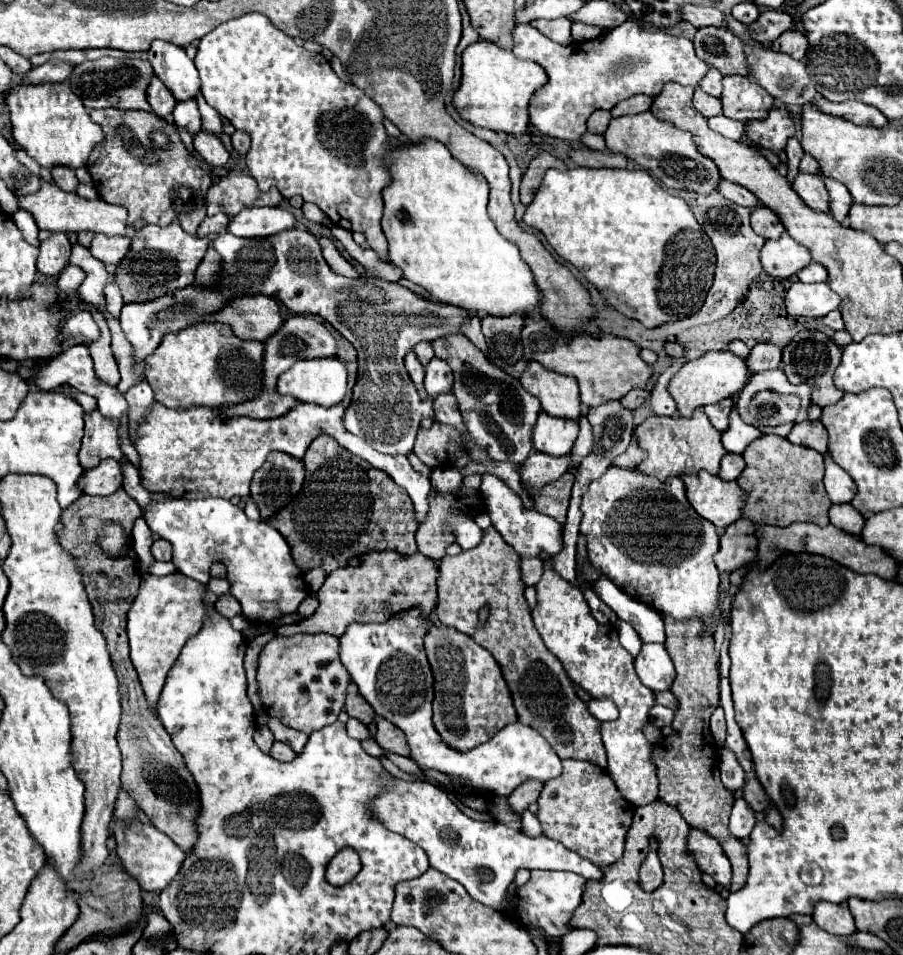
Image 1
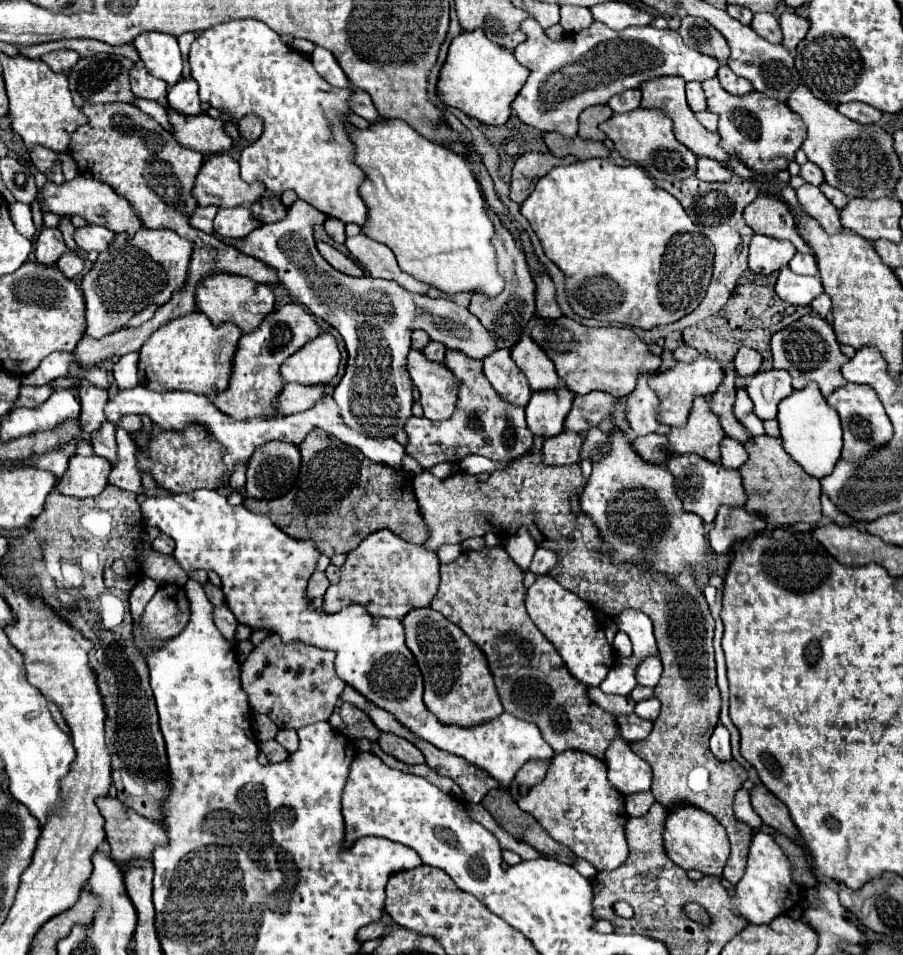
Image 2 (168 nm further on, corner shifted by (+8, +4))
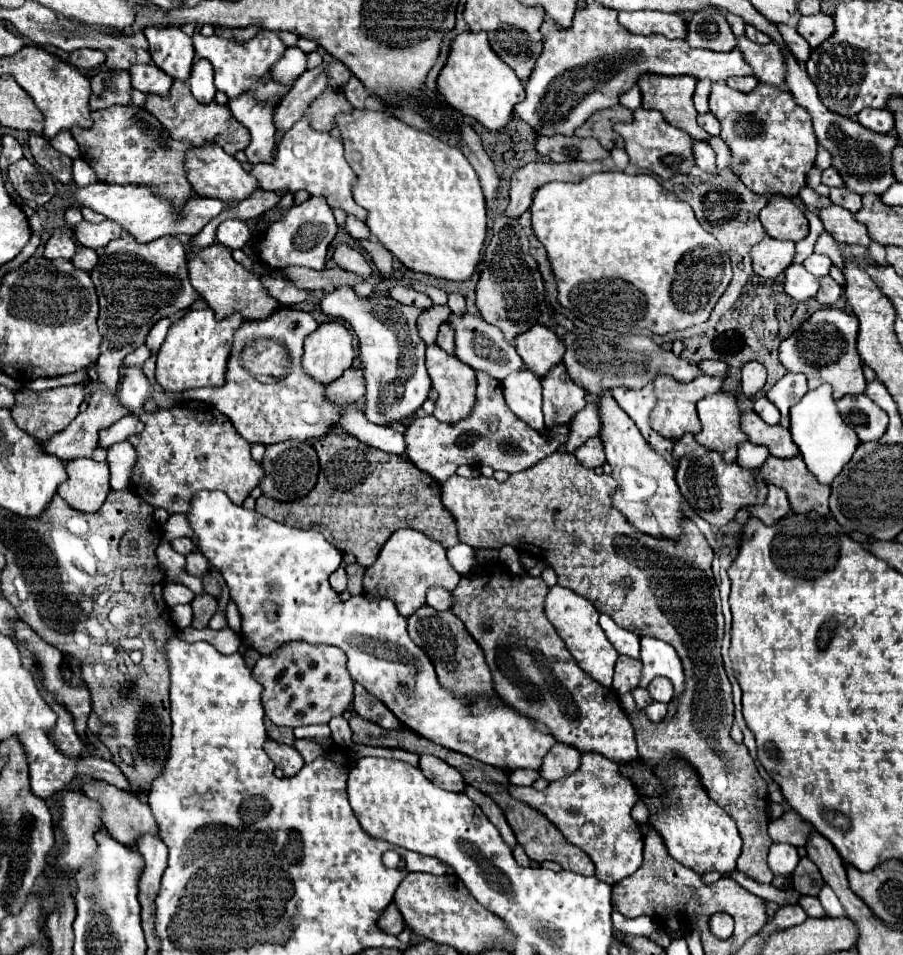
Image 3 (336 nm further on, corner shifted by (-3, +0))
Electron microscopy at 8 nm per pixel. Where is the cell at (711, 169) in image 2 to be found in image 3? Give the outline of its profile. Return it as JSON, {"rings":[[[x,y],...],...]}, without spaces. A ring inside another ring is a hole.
{"rings":[[[701,140],[693,142],[693,158],[701,170],[709,170],[709,172],[715,170],[715,154],[707,142]]]}

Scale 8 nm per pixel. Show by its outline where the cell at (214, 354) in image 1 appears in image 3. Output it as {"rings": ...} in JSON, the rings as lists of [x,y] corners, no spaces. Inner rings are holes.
{"rings":[[[211,308],[189,310],[179,322],[171,324],[167,340],[157,352],[157,384],[169,392],[201,386],[223,386],[225,362],[231,350],[233,334],[241,322],[241,314],[231,314],[223,320],[217,320]]]}

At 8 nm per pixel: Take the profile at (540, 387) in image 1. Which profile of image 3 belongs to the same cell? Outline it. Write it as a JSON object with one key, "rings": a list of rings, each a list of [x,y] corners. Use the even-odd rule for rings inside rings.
{"rings":[[[535,324],[527,332],[519,334],[515,338],[515,348],[525,366],[539,378],[543,378],[555,364],[559,364],[565,354],[565,346],[557,334],[541,324]]]}

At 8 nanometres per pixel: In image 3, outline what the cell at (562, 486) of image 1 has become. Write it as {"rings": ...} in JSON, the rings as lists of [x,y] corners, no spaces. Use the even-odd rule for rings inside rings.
{"rings":[[[553,452],[553,456],[545,458],[545,462],[523,470],[521,474],[509,476],[505,482],[497,482],[495,478],[461,478],[453,476],[443,482],[443,504],[457,520],[459,540],[469,544],[471,548],[503,548],[513,546],[515,550],[527,550],[535,558],[545,558],[549,566],[555,568],[559,576],[559,586],[573,590],[575,594],[587,598],[601,614],[611,616],[621,628],[631,630],[639,638],[653,636],[671,644],[685,670],[687,688],[677,704],[677,714],[669,722],[653,724],[643,716],[643,710],[637,710],[629,716],[635,738],[639,758],[647,762],[661,762],[665,754],[673,754],[685,758],[699,774],[709,798],[713,798],[725,812],[735,820],[739,834],[743,838],[743,852],[737,860],[737,870],[747,874],[757,882],[769,884],[773,880],[773,872],[767,866],[767,852],[773,840],[767,834],[767,784],[759,776],[753,758],[745,744],[735,744],[729,736],[733,726],[733,700],[731,700],[731,684],[723,670],[721,660],[721,640],[723,640],[723,614],[721,614],[721,598],[719,588],[713,580],[711,562],[713,550],[699,528],[685,518],[681,522],[683,534],[677,540],[667,538],[651,538],[649,534],[639,532],[635,526],[627,522],[627,518],[613,508],[611,498],[617,490],[617,482],[607,474],[595,474],[595,470],[585,468],[573,454]]]}

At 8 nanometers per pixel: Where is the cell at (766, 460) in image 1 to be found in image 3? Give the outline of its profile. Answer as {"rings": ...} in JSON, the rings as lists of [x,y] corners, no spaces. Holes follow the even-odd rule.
{"rings":[[[797,456],[793,460],[769,458],[761,468],[761,478],[769,484],[777,484],[789,494],[789,502],[793,512],[809,512],[817,510],[821,516],[829,512],[827,500],[831,488],[821,484],[805,466],[803,458]]]}

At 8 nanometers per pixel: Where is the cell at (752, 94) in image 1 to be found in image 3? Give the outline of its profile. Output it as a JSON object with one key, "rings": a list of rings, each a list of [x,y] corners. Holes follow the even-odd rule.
{"rings":[[[735,76],[735,78],[729,78],[727,84],[729,84],[731,88],[735,88],[735,90],[749,92],[749,90],[753,90],[753,88],[757,86],[757,78],[755,78],[755,76],[741,76],[741,78]]]}

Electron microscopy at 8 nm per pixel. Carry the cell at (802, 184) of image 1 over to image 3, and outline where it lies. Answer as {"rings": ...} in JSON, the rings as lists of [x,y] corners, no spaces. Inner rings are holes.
{"rings":[[[829,206],[819,210],[819,218],[825,226],[825,230],[835,238],[839,244],[857,244],[869,248],[871,238],[867,234],[867,228],[859,224],[851,212],[845,212],[841,206]]]}

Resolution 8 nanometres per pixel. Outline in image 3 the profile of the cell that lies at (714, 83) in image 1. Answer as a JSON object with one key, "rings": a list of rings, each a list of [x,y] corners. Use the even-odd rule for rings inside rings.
{"rings":[[[715,82],[709,98],[711,114],[721,122],[721,138],[727,142],[731,152],[731,172],[755,194],[783,194],[793,198],[805,186],[807,172],[813,168],[817,155],[817,138],[811,126],[809,114],[795,104],[791,92],[777,90],[759,82],[755,90],[741,92],[729,88],[725,82]]]}

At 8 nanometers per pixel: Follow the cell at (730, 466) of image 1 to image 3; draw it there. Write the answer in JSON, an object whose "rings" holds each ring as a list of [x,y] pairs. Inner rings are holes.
{"rings":[[[743,442],[739,446],[739,458],[737,458],[737,464],[741,464],[743,468],[761,468],[765,464],[765,460],[769,458],[769,450],[765,450],[765,446],[757,446],[757,444],[751,444],[751,442]]]}

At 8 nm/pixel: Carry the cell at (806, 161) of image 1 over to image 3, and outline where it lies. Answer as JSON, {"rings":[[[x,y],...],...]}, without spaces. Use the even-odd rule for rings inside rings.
{"rings":[[[827,168],[827,170],[823,170],[823,184],[827,184],[827,186],[837,186],[837,188],[845,186],[841,174],[839,174],[835,168]]]}

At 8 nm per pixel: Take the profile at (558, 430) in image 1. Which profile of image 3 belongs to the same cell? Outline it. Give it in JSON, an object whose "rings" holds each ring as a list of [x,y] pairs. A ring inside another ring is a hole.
{"rings":[[[563,362],[553,366],[553,370],[541,378],[541,386],[545,426],[569,424],[571,418],[587,404],[585,390],[569,378]]]}

